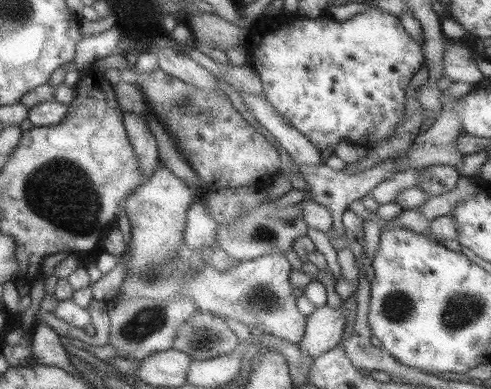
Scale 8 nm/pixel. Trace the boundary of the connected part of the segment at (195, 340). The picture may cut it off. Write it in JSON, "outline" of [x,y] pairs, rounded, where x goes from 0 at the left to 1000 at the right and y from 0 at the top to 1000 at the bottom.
{"outline":[[[407,802],[367,838],[352,900],[377,905],[391,928],[470,910],[491,874],[466,835],[430,802]]]}

